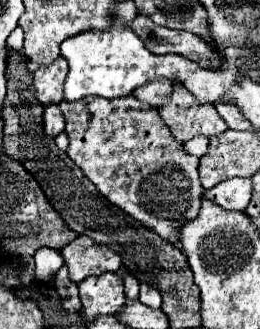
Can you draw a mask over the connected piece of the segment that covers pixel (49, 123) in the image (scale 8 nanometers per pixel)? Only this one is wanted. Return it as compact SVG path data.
M58 104L46 106L46 110L44 110L44 130L50 138L56 138L64 130L64 114L60 112Z

